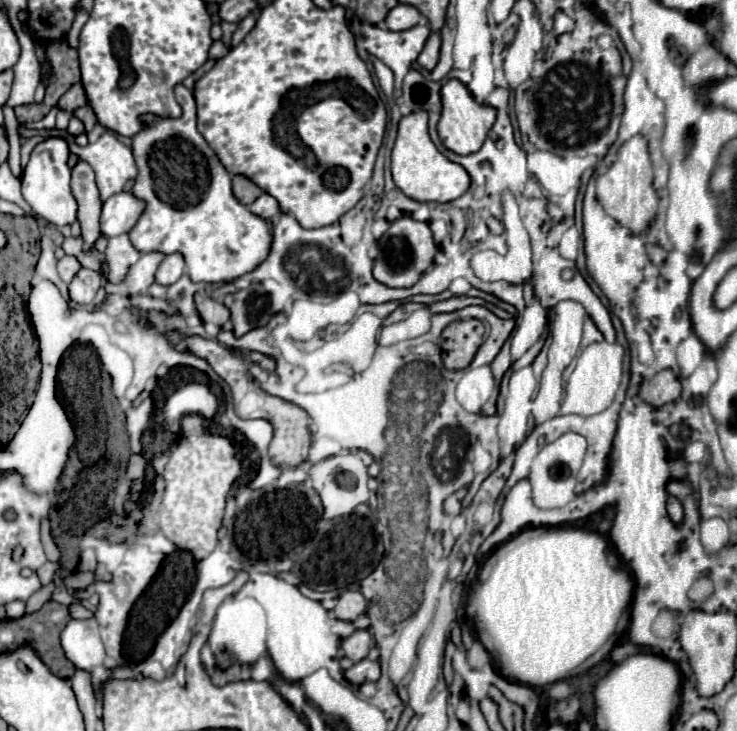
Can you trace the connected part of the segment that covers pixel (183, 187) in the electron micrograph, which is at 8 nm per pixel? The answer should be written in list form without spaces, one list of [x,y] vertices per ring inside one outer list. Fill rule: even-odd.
[[[182,84],[174,88],[176,100],[182,106],[180,118],[158,118],[152,114],[142,114],[142,132],[132,138],[132,154],[138,166],[138,176],[132,186],[132,194],[146,202],[142,216],[136,226],[128,232],[132,246],[146,252],[162,254],[182,254],[186,260],[186,274],[194,282],[232,282],[234,278],[254,270],[270,252],[270,224],[254,216],[248,206],[240,204],[232,194],[232,176],[220,164],[218,156],[206,144],[204,136],[196,130],[196,104],[194,96]]]

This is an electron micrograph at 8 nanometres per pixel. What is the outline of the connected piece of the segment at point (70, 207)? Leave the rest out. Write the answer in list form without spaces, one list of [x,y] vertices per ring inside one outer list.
[[[52,136],[46,138],[44,142],[36,144],[36,148],[30,154],[30,160],[24,168],[22,174],[22,196],[24,200],[30,204],[32,212],[56,226],[68,226],[76,222],[76,200],[70,192],[70,166],[68,166],[68,158],[70,158],[70,148],[68,142],[62,136]]]

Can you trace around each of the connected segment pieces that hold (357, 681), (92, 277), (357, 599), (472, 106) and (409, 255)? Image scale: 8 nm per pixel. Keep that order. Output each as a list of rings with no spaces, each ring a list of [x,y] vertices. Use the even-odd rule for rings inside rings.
[[[364,658],[364,660],[356,662],[350,670],[346,670],[344,678],[354,686],[360,686],[364,682],[376,682],[380,678],[380,664]]]
[[[80,268],[78,274],[74,276],[74,280],[68,286],[70,300],[76,302],[76,304],[92,304],[100,286],[102,286],[102,278],[96,270]]]
[[[348,590],[348,592],[342,592],[340,596],[338,596],[338,604],[336,604],[336,608],[332,610],[334,612],[334,616],[336,618],[340,618],[340,620],[356,620],[360,614],[364,614],[366,612],[366,598],[360,594],[360,592],[352,592],[352,590]]]
[[[448,80],[442,86],[440,94],[442,94],[442,114],[440,114],[436,130],[438,130],[442,144],[460,156],[478,152],[478,148],[482,148],[482,144],[488,136],[488,130],[492,128],[492,124],[496,120],[496,110],[492,106],[478,104],[460,80]]]
[[[402,216],[390,224],[390,228],[384,232],[384,236],[378,240],[380,254],[374,260],[374,278],[390,288],[412,288],[420,276],[430,268],[434,254],[436,254],[436,244],[432,240],[432,232],[428,222],[418,222],[412,216]]]

